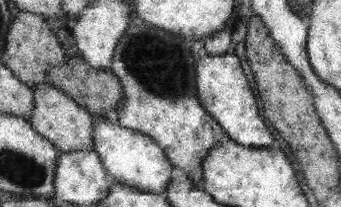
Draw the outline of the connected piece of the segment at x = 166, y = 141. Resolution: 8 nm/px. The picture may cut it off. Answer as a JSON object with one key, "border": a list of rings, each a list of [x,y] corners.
{"border":[[[135,23],[122,34],[122,43],[114,51],[109,70],[117,76],[125,94],[113,112],[114,120],[122,127],[149,136],[164,149],[173,168],[181,169],[202,189],[202,162],[210,148],[227,139],[227,135],[199,99],[188,47],[178,45],[178,37],[170,32]]]}

